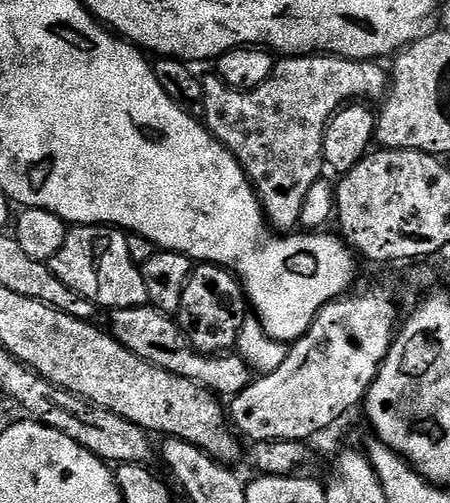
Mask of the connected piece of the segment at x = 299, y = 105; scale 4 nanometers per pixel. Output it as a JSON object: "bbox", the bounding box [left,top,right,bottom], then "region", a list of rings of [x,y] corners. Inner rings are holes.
{"bbox":[203,55,390,231],"region":[[[314,55],[311,57],[282,56],[273,66],[271,74],[262,85],[254,89],[233,89],[228,83],[216,75],[204,78],[205,117],[203,124],[213,132],[225,147],[233,152],[237,161],[245,168],[245,174],[253,182],[257,196],[261,199],[261,208],[272,228],[277,231],[293,231],[301,225],[303,203],[307,199],[307,191],[322,180],[327,166],[323,155],[323,135],[338,109],[360,99],[365,103],[380,102],[389,92],[390,74],[386,66],[376,60],[356,61],[350,57],[332,55]]]}

